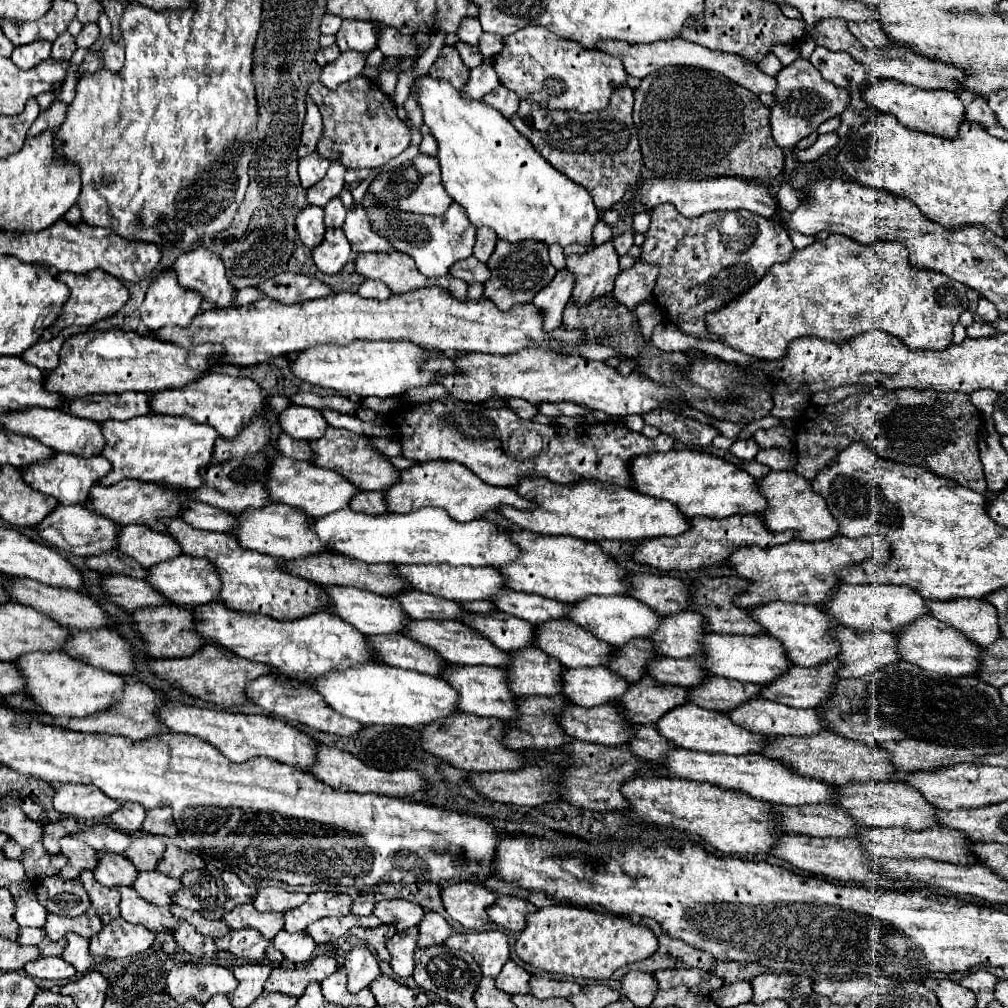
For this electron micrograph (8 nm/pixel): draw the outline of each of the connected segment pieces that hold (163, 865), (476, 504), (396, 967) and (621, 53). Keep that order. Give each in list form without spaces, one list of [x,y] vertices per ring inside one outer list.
[[[167,844],[161,862],[157,862],[157,870],[167,876],[173,876],[173,878],[179,878],[185,870],[191,870],[191,868],[197,868],[197,870],[205,868],[203,858],[197,854],[183,852],[175,844]]]
[[[449,460],[417,462],[411,468],[401,470],[399,480],[383,494],[385,494],[389,512],[403,514],[403,512],[411,512],[413,508],[421,508],[421,506],[437,506],[437,508],[447,510],[447,514],[453,520],[461,520],[461,522],[471,522],[475,518],[481,518],[487,512],[497,510],[503,504],[515,506],[519,510],[535,508],[535,504],[517,496],[517,492],[513,488],[485,484],[483,480],[477,480],[477,476],[473,476],[473,472],[469,472],[463,464],[449,462]]]
[[[407,928],[387,940],[391,968],[399,978],[409,978],[413,974],[413,950],[417,946],[417,934],[417,928]]]
[[[681,38],[659,40],[659,42],[653,42],[653,44],[625,44],[621,40],[603,40],[603,42],[597,44],[597,50],[607,52],[611,56],[617,56],[623,62],[623,66],[625,66],[625,72],[629,76],[633,76],[633,78],[639,78],[639,80],[643,80],[645,76],[649,76],[649,74],[657,72],[659,68],[665,68],[665,66],[695,66],[695,68],[713,70],[717,74],[723,74],[725,78],[733,80],[741,88],[745,88],[749,92],[755,92],[755,94],[775,92],[775,88],[777,88],[775,76],[769,76],[769,74],[761,72],[755,62],[749,62],[743,56],[737,56],[737,54],[711,50],[711,48],[705,48],[701,44],[693,44],[693,42],[681,40]]]

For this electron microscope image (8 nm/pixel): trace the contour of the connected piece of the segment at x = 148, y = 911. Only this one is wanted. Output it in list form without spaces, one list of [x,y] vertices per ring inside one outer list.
[[[119,886],[119,892],[119,910],[127,922],[141,924],[151,932],[173,930],[173,924],[177,924],[177,918],[169,912],[169,906],[153,906],[147,900],[141,900],[131,886]]]

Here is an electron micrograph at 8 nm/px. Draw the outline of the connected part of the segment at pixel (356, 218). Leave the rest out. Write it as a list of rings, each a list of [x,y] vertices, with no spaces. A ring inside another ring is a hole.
[[[377,175],[367,177],[360,185],[352,191],[353,199],[356,203],[356,208],[351,212],[347,212],[345,224],[341,226],[341,230],[345,232],[351,250],[353,252],[391,252],[393,248],[389,248],[387,240],[381,240],[381,236],[377,236],[371,228],[369,222],[365,220],[365,212],[361,212],[361,200],[367,191],[370,183]]]

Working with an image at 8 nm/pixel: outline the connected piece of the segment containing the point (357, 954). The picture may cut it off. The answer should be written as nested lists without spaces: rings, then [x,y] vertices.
[[[357,946],[345,958],[345,972],[347,972],[347,990],[351,994],[367,988],[377,976],[381,976],[377,958],[371,954],[369,948]]]

